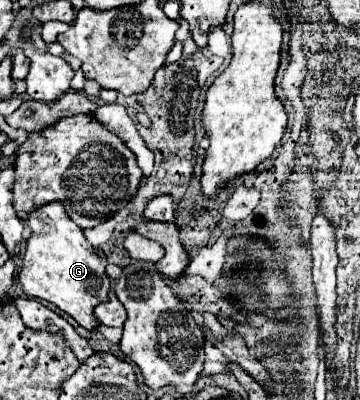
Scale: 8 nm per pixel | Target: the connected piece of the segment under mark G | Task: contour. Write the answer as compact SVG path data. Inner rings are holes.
M53 203L53 205L43 205L43 209L35 209L33 213L29 213L29 219L25 221L33 235L29 237L27 241L27 251L25 251L25 257L23 257L23 269L19 273L19 283L23 287L23 291L29 295L29 297L35 297L35 299L43 299L43 301L49 301L53 305L57 305L59 309L63 309L67 315L71 315L83 329L87 331L93 331L99 321L95 319L93 315L93 309L107 301L109 297L109 277L105 273L105 255L99 253L95 247L91 247L87 241L85 241L85 235L83 231L69 219L69 215L65 213L65 207Z

